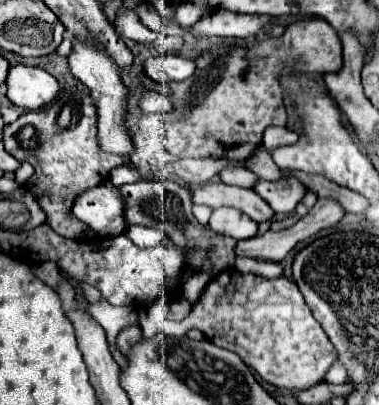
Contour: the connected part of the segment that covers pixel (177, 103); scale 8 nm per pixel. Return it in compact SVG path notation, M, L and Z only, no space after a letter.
M300 19L286 27L284 35L278 39L264 39L260 43L250 45L234 45L234 43L216 43L208 51L196 55L196 73L186 81L172 81L170 87L170 101L172 111L164 113L164 147L170 155L182 157L196 157L196 159L230 159L230 161L248 161L262 143L262 133L266 127L286 125L286 109L282 97L274 97L276 91L276 77L282 67L280 63L288 59L300 59L302 71L310 73L330 73L342 67L342 43L338 33L332 29L330 23L322 19Z

